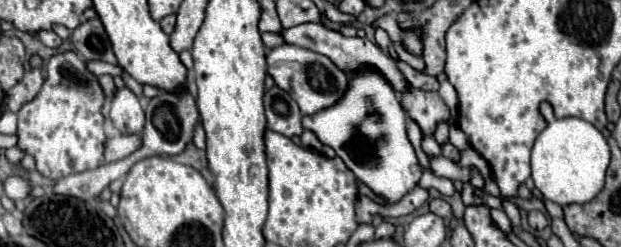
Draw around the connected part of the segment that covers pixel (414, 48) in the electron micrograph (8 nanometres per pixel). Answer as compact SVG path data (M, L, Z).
M406 29L402 37L402 47L412 55L422 55L422 33L420 29Z

